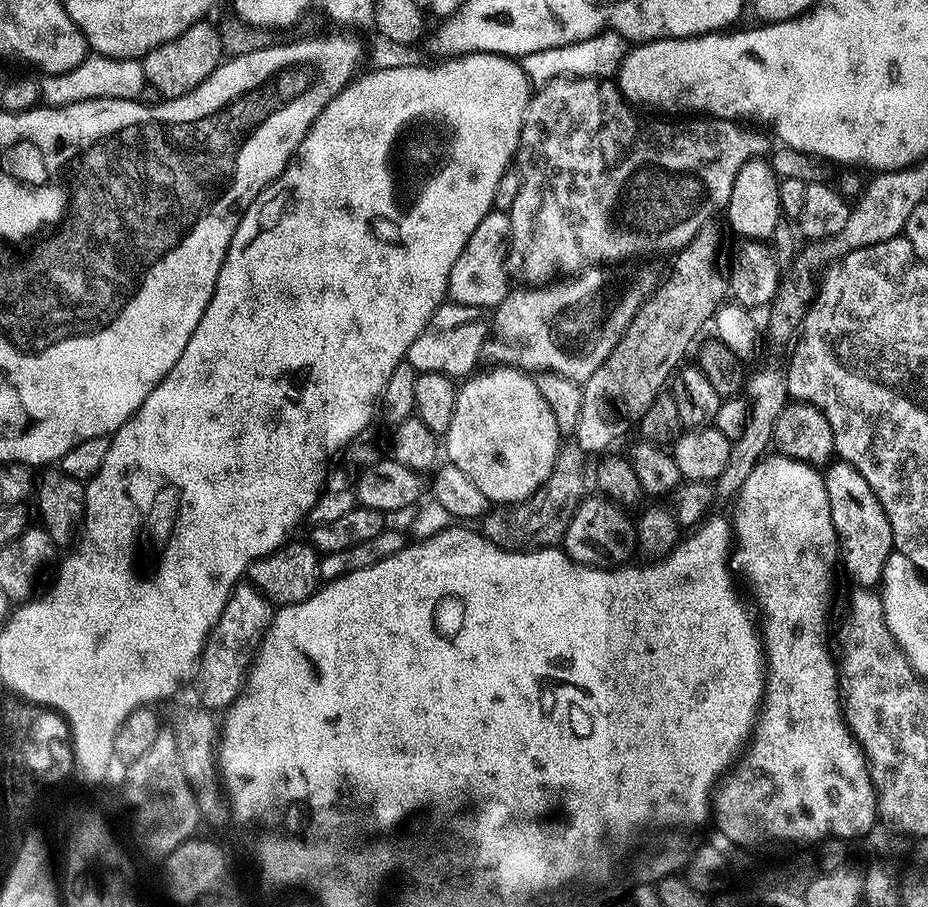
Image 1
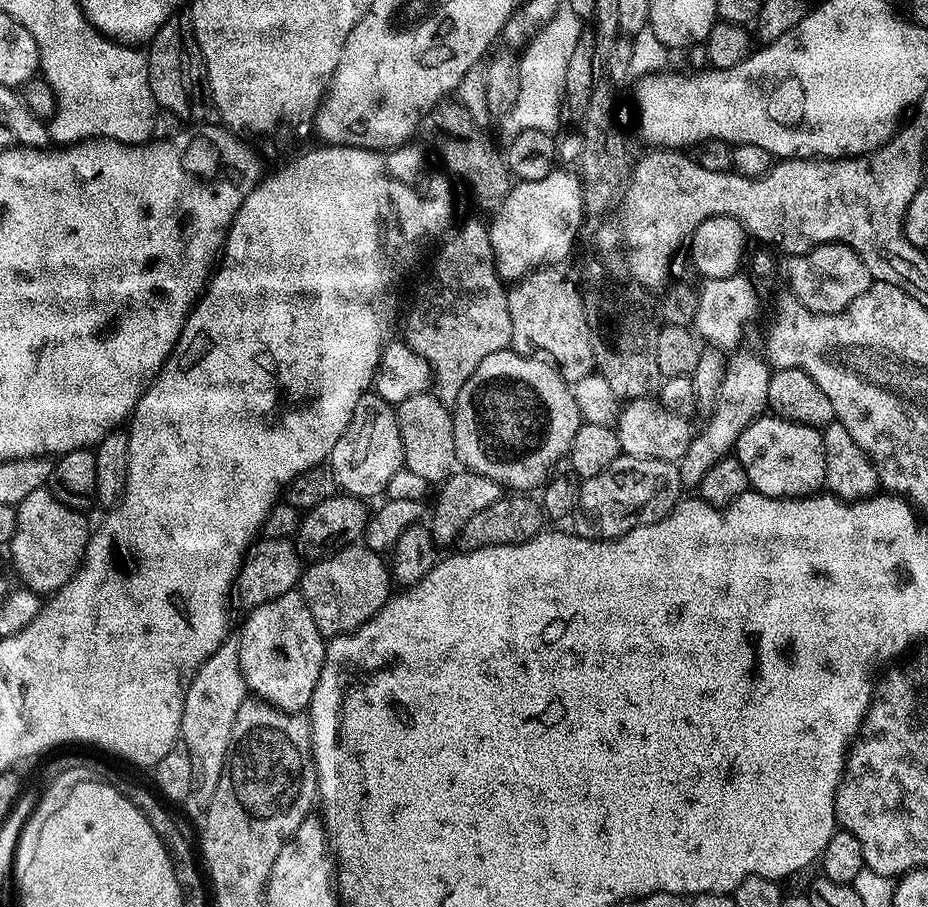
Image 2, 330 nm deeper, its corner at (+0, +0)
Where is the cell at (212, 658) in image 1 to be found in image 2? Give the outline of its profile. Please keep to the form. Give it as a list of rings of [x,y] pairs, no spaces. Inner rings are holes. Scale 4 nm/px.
[[[293,590],[251,609],[247,615],[238,635],[240,674],[245,689],[278,710],[303,713],[312,701],[326,647],[325,637],[314,626],[306,602],[299,591]]]

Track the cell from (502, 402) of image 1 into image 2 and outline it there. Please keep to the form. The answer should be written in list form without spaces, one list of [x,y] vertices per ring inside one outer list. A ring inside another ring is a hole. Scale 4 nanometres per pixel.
[[[511,350],[490,354],[490,358],[485,358],[478,365],[478,370],[466,378],[466,386],[462,386],[450,411],[454,422],[457,461],[467,471],[482,474],[508,490],[539,489],[549,479],[553,471],[551,468],[567,457],[574,434],[582,423],[570,385],[546,362],[532,360]]]

